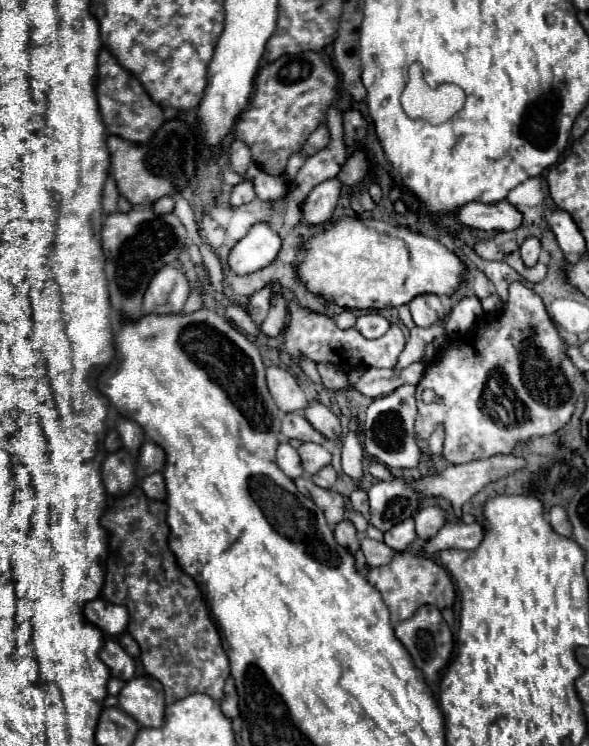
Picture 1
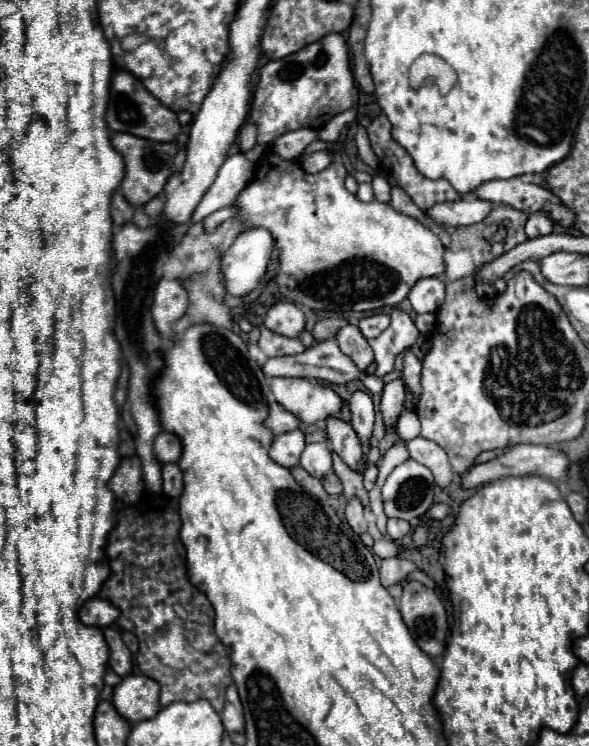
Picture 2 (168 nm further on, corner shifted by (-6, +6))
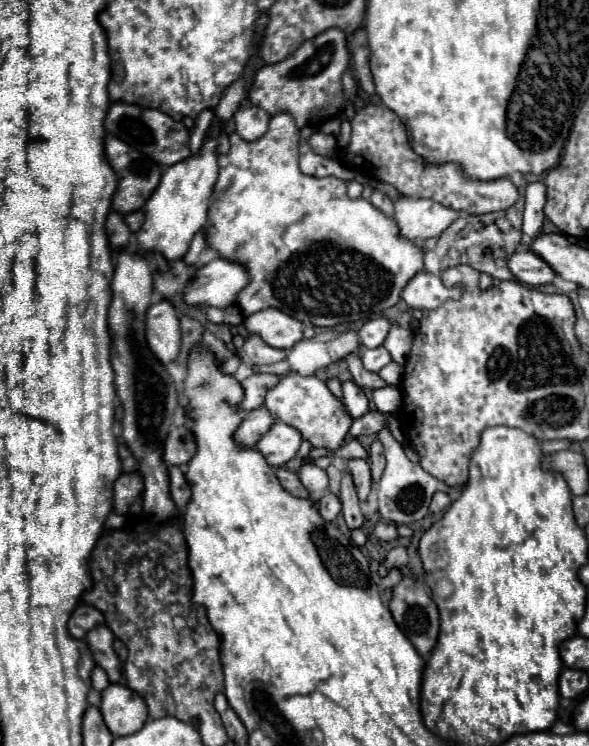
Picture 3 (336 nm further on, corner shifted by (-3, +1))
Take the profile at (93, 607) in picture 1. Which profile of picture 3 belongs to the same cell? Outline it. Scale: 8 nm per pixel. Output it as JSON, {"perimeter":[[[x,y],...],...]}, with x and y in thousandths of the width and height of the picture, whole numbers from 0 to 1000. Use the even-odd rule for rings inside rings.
{"perimeter":[[[132,810],[129,818],[126,818],[122,826],[119,826],[115,845],[119,845],[122,855],[139,858],[149,845],[156,845],[160,839],[166,839],[166,836],[173,836],[173,834],[177,834],[177,826],[173,826],[163,815],[146,812],[146,810]]]}

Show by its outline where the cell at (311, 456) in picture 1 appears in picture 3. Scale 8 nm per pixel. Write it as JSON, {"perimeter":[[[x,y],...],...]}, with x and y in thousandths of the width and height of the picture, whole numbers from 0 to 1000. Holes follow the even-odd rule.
{"perimeter":[[[516,622],[513,627],[509,627],[509,643],[513,643],[513,649],[516,649],[516,654],[523,657],[523,670],[533,676],[533,678],[540,678],[540,670],[550,665],[550,660],[557,657],[557,638],[553,638],[553,633],[547,630],[547,627],[540,627],[540,625],[530,625],[530,622]]]}

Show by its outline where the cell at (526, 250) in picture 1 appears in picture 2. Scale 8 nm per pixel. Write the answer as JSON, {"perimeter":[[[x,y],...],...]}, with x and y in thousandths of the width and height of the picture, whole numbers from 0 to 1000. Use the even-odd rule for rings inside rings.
{"perimeter":[[[905,286],[898,288],[898,296],[891,302],[891,312],[898,320],[908,320],[922,312],[935,312],[939,310],[939,296],[925,288],[925,286]]]}

